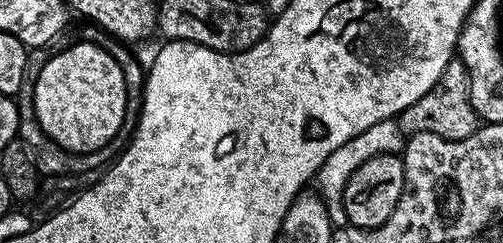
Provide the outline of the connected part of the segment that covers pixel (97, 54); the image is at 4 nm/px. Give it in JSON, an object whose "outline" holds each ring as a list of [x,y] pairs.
{"outline":[[[75,43],[72,47],[67,47],[64,51],[59,51],[50,56],[48,63],[44,69],[41,70],[40,76],[37,77],[35,87],[35,116],[41,125],[43,132],[55,142],[61,149],[71,151],[75,155],[89,155],[92,153],[102,152],[102,147],[106,143],[111,143],[115,139],[115,134],[123,127],[123,118],[126,117],[127,111],[129,112],[129,79],[125,74],[124,64],[113,61],[110,50],[106,46],[98,47],[95,43]]]}

